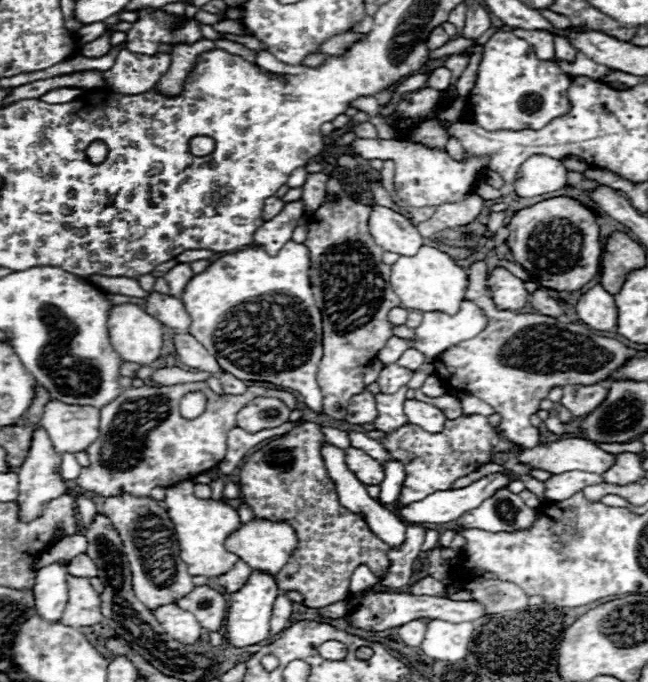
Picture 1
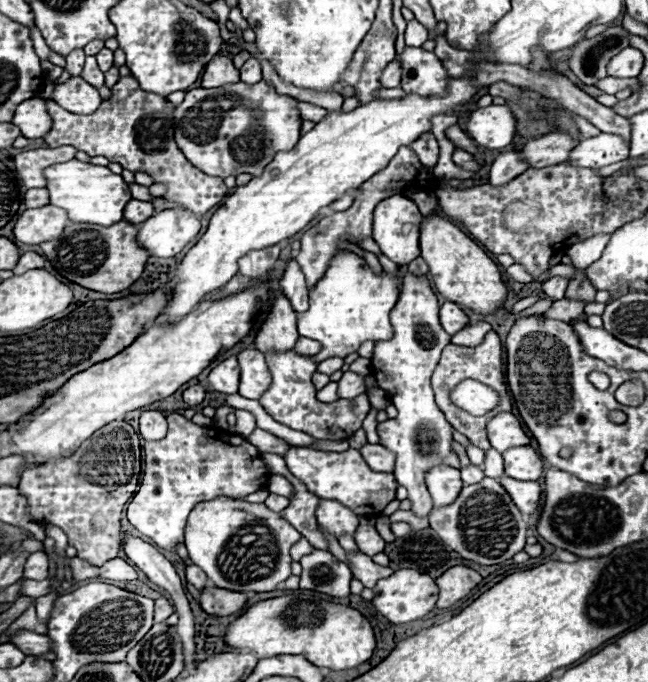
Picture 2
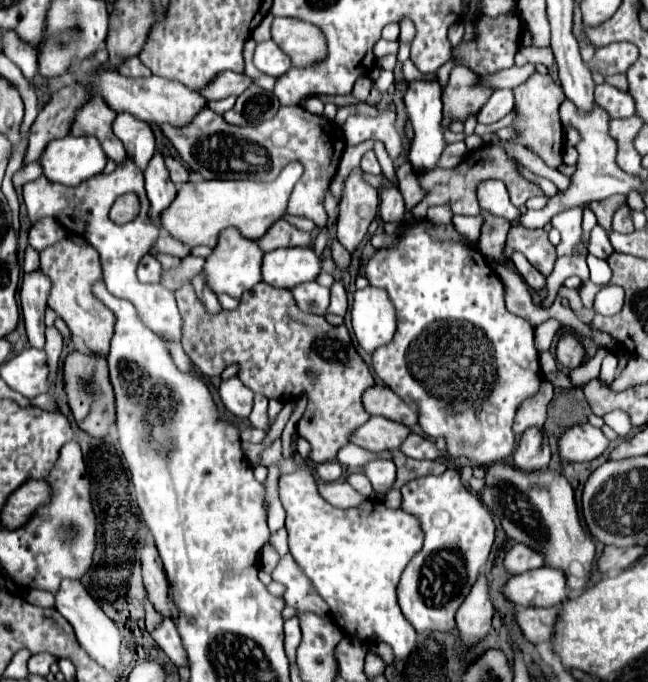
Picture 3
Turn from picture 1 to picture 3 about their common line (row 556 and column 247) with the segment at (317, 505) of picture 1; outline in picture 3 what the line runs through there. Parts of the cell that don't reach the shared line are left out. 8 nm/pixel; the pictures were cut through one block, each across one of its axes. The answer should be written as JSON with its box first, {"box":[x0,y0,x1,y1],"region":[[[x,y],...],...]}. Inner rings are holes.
{"box":[176,281,374,464],"region":[[[261,281],[254,288],[246,290],[242,294],[240,306],[236,310],[224,310],[218,316],[208,316],[208,312],[198,304],[198,298],[194,294],[192,284],[184,284],[176,292],[178,310],[182,316],[182,346],[192,364],[204,374],[204,376],[220,376],[226,366],[232,362],[240,364],[238,378],[246,388],[250,388],[256,394],[264,394],[266,398],[276,398],[283,402],[298,398],[306,394],[307,406],[298,422],[298,436],[306,438],[312,444],[310,460],[314,464],[330,462],[336,458],[338,450],[350,442],[352,432],[368,422],[370,414],[362,406],[362,392],[374,384],[374,378],[366,366],[366,362],[360,358],[356,348],[352,346],[350,334],[346,326],[330,326],[324,316],[304,314],[298,312],[298,306],[294,304],[294,298],[290,296],[290,290],[286,288],[274,288],[270,284]],[[314,370],[318,378],[312,382],[306,378],[306,372]]]}

